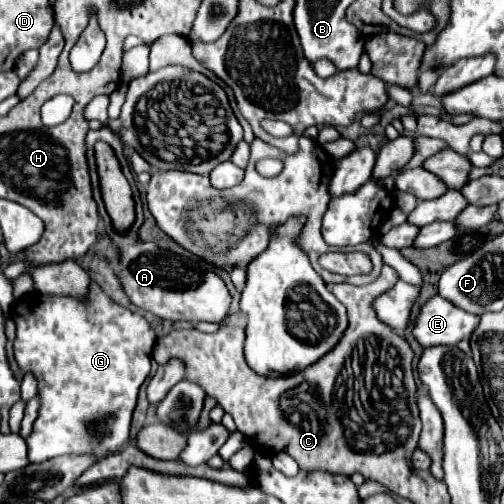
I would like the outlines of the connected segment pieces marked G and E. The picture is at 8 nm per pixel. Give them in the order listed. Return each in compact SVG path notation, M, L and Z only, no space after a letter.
M93 280L85 300L31 292L27 300L21 298L15 302L11 318L17 326L13 344L15 362L23 374L31 372L37 378L37 396L41 402L33 434L27 438L29 460L43 462L65 454L91 454L101 460L107 454L119 452L129 442L137 392L151 370L151 350L157 336L149 322L141 314L115 304Z
M431 296L413 318L411 332L423 348L453 346L459 340L469 338L477 324L479 316L455 308L449 300L441 296Z

